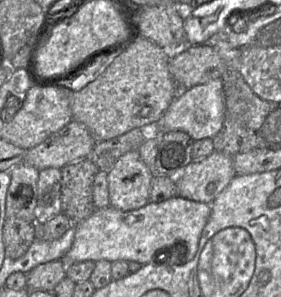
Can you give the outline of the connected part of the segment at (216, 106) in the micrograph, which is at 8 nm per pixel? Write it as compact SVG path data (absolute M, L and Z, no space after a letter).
M221 78L205 84L180 89L167 111L162 116L159 125L152 132L183 131L194 141L213 138L222 128L225 118L225 102L223 81Z

